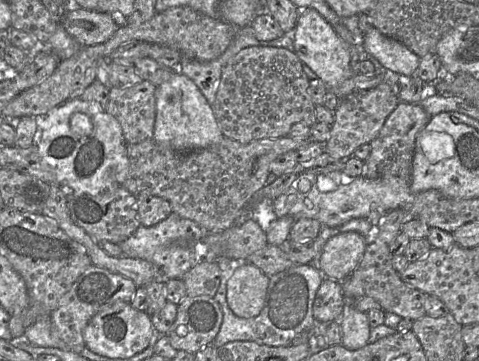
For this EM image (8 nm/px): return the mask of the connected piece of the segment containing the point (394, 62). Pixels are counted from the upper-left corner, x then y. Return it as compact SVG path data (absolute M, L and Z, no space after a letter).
M373 26L364 33L363 47L384 68L404 76L414 75L421 59L405 45L383 35Z

